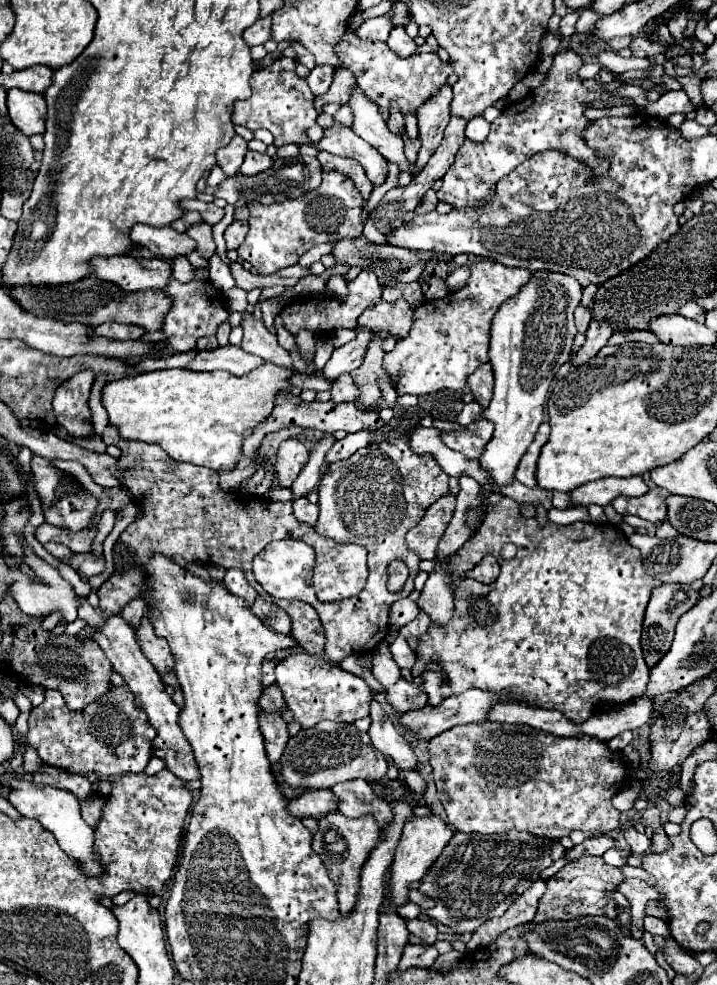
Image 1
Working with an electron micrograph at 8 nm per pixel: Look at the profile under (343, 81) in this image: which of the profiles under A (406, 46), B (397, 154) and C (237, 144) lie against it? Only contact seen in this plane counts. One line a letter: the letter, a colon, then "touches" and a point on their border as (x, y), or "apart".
A: apart
B: touches (350, 93)
C: apart

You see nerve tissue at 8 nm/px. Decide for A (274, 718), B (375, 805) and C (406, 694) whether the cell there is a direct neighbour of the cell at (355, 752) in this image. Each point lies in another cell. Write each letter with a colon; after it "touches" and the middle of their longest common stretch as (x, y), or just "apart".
A: touches (284, 748)
B: touches (351, 779)
C: apart

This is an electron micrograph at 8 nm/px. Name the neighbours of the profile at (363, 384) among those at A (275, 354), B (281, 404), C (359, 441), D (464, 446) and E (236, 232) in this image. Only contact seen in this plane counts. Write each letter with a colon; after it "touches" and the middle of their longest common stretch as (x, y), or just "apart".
A: apart
B: touches (361, 408)
C: apart
D: apart
E: apart

